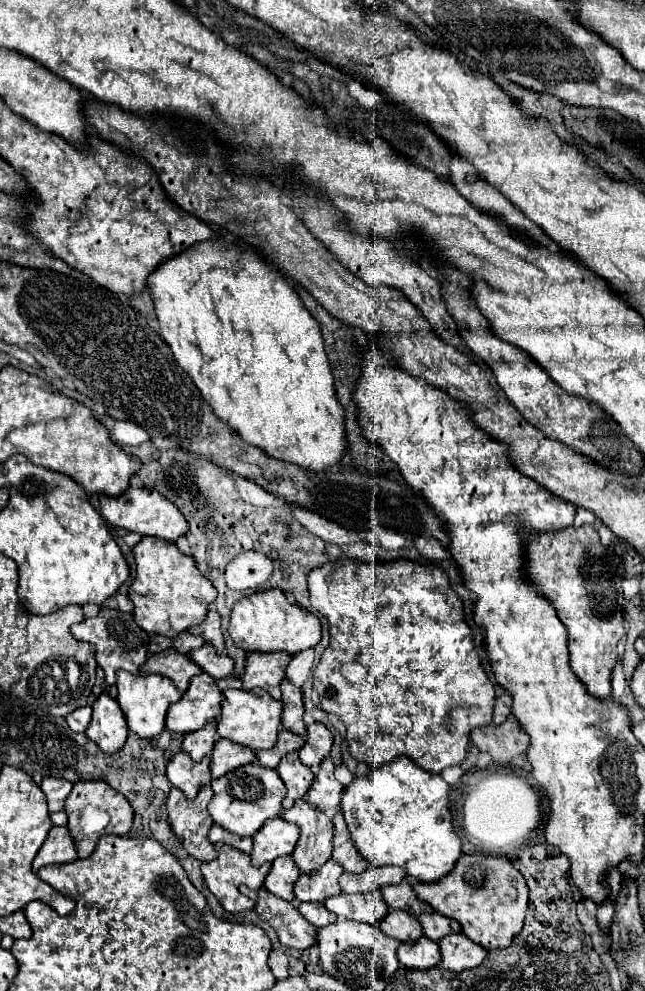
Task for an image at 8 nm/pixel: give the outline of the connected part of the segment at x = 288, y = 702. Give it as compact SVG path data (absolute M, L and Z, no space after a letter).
M289 680L281 682L281 692L283 692L283 714L281 714L281 722L283 728L303 736L305 734L305 724L303 724L303 698L301 698L301 690L297 686L293 686Z

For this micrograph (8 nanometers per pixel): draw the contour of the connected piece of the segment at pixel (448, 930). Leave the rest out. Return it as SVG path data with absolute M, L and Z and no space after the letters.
M431 912L431 914L421 914L419 916L419 922L423 926L423 932L427 938L431 938L433 942L441 940L443 936L447 934L453 934L453 932L461 932L461 924L447 918L447 916L441 916L437 912Z

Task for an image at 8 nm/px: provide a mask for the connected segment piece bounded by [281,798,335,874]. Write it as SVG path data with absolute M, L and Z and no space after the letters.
M303 798L285 810L281 818L287 818L287 822L301 828L301 838L293 852L293 860L297 862L299 870L305 874L319 870L319 866L331 858L331 840L335 834L333 822Z

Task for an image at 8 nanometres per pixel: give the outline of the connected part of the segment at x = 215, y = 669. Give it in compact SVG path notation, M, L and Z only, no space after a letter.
M205 644L197 650L193 650L189 654L189 658L201 666L209 676L213 676L215 680L217 678L229 678L233 674L233 666L235 662L229 658L229 656L223 656L223 654L217 654L217 650L211 646L211 644Z

